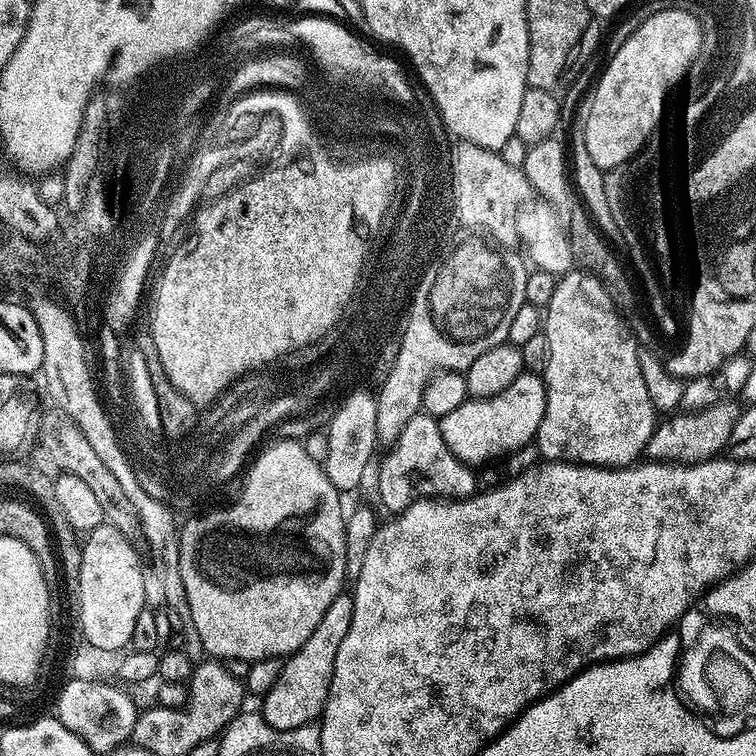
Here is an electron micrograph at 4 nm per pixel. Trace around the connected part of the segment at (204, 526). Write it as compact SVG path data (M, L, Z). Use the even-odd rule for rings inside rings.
M280 440L277 444L270 445L256 461L254 460L247 469L248 477L244 480L244 489L233 504L228 504L225 508L216 508L197 520L188 520L185 524L183 521L178 528L182 586L186 590L190 614L193 616L193 624L200 639L199 647L205 648L209 657L221 662L234 658L258 661L291 656L300 649L302 642L306 642L306 638L310 638L310 634L314 634L318 622L322 622L322 614L326 614L326 609L330 607L330 602L334 602L334 598L342 595L345 591L344 584L346 585L346 508L340 505L342 492L331 484L321 464L314 462L314 458L306 454L303 443L296 441L295 444L292 440Z

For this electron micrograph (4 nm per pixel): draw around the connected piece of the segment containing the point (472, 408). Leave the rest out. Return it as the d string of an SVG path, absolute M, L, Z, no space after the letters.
M505 394L494 398L466 399L462 406L439 417L442 438L453 454L469 466L484 466L530 443L528 416L520 412L520 400Z

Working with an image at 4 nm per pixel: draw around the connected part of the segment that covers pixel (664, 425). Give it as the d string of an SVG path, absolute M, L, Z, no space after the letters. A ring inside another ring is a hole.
M725 398L697 412L680 410L661 419L648 443L647 459L652 462L696 464L700 460L719 457L729 447L734 426L737 425L742 411L741 405L736 403L735 399Z

